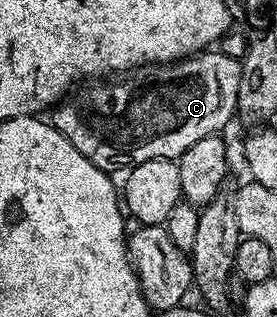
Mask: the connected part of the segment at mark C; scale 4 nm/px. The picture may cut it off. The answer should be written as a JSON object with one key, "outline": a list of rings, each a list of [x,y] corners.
{"outline":[[[217,51],[198,52],[196,56],[185,56],[171,64],[145,64],[112,82],[82,83],[52,109],[51,123],[75,150],[79,150],[79,154],[83,154],[83,158],[87,158],[87,162],[110,174],[116,173],[116,168],[128,170],[152,160],[177,160],[187,146],[195,146],[199,138],[218,135],[225,130],[221,128],[228,126],[229,119],[238,115],[241,62],[236,55]]]}

